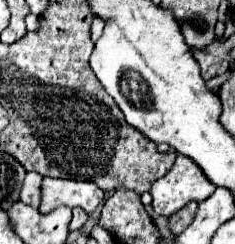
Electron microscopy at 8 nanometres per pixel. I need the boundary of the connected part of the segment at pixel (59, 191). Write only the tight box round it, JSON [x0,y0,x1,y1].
[41,178,105,214]

